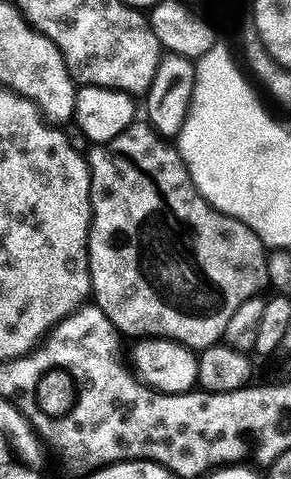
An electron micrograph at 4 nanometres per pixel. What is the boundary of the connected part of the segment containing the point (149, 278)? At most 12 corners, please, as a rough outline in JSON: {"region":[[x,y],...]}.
{"region":[[148,120],[88,150],[92,300],[218,344],[269,285]]}

